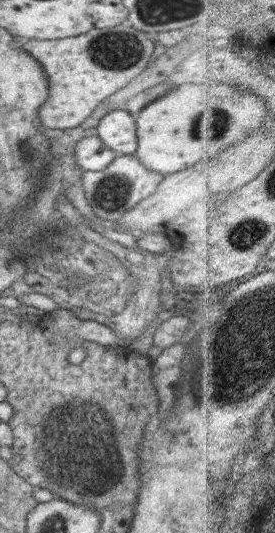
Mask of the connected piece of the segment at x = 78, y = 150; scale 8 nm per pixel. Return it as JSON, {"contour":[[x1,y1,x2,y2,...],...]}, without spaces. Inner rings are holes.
{"contour":[[98,135,83,137,76,142,73,151,75,163,81,169,95,172,105,169,116,155,117,153,107,147]]}

